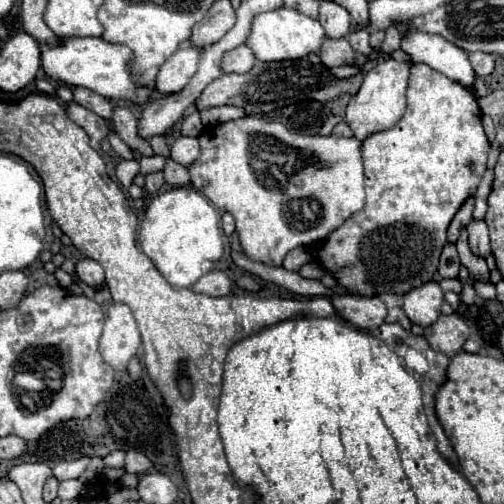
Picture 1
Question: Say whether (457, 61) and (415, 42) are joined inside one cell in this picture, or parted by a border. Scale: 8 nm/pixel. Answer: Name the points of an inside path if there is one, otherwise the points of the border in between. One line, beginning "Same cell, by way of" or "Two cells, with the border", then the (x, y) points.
Same cell, by way of (439, 58), (432, 46)

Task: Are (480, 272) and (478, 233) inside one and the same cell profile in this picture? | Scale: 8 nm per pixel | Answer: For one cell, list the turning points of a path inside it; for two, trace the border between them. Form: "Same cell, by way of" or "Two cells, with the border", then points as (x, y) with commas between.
Two cells, with the border (466, 228), (467, 234), (469, 235), (468, 243), (471, 252), (474, 255), (477, 255), (478, 257), (485, 258)

